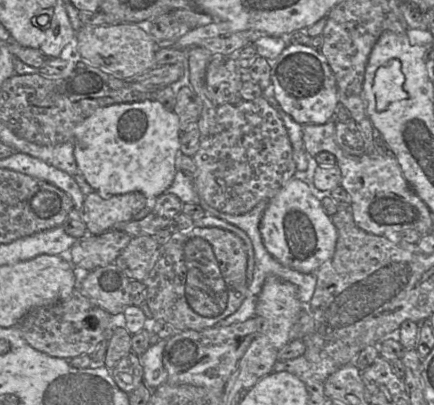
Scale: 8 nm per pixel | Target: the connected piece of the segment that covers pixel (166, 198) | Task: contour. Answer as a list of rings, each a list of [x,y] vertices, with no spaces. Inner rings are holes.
[[[165,192],[157,197],[155,205],[146,217],[119,223],[113,230],[123,230],[132,237],[153,236],[159,230],[168,227],[173,218],[182,212],[183,206],[184,204],[176,195]]]

